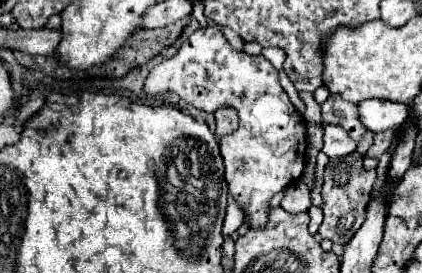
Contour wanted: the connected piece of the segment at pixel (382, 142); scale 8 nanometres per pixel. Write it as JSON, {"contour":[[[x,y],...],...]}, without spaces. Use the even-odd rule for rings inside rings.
{"contour":[[[394,131],[374,133],[374,143],[372,143],[372,147],[368,149],[368,155],[376,155],[376,157],[380,157],[382,153],[386,153],[386,151],[390,149],[392,139],[394,139]]]}

